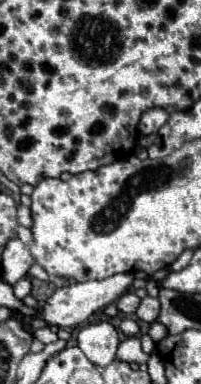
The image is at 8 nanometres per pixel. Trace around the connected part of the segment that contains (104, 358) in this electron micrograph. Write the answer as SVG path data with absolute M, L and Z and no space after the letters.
M98 322L84 326L78 332L78 346L86 354L86 358L98 366L108 366L120 344L118 330L112 322Z

